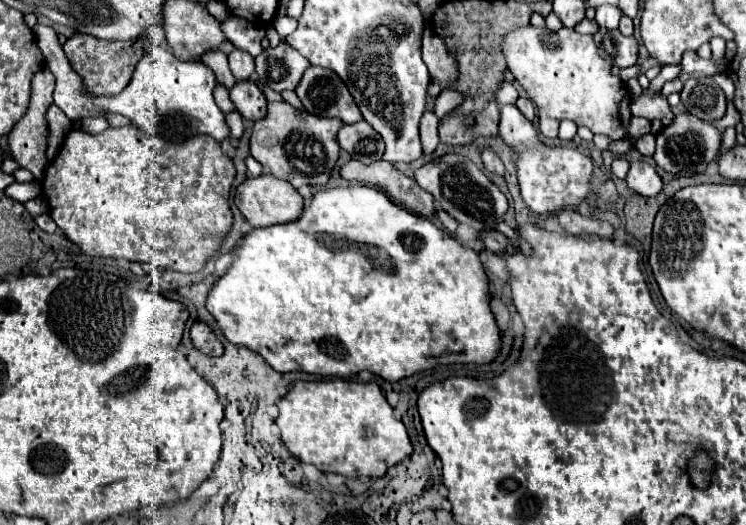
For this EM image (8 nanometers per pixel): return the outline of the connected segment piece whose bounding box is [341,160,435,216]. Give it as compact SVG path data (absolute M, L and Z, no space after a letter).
M351 160L345 166L341 166L341 178L365 186L377 186L385 190L395 204L411 210L413 214L433 216L435 212L433 196L425 192L413 178L407 178L389 162L381 160L373 164L361 164L357 160Z

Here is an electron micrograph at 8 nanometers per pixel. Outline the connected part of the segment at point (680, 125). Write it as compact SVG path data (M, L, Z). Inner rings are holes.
M685 112L685 114L675 116L675 120L657 134L657 150L653 154L653 160L657 162L661 170L669 174L697 176L705 172L707 164L715 160L719 152L721 152L721 132L713 124Z

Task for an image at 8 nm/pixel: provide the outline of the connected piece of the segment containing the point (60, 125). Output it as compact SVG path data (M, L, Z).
M53 104L47 110L47 122L49 134L46 156L49 160L53 160L61 149L64 136L67 134L65 132L71 128L71 120L63 114L61 108L55 108Z

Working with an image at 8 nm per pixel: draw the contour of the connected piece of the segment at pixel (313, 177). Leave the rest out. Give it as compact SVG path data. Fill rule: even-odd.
M269 102L267 118L255 122L251 136L251 156L263 164L265 172L301 186L325 186L331 170L339 158L337 132L343 126L341 120L321 118L315 114L301 114L287 102Z

